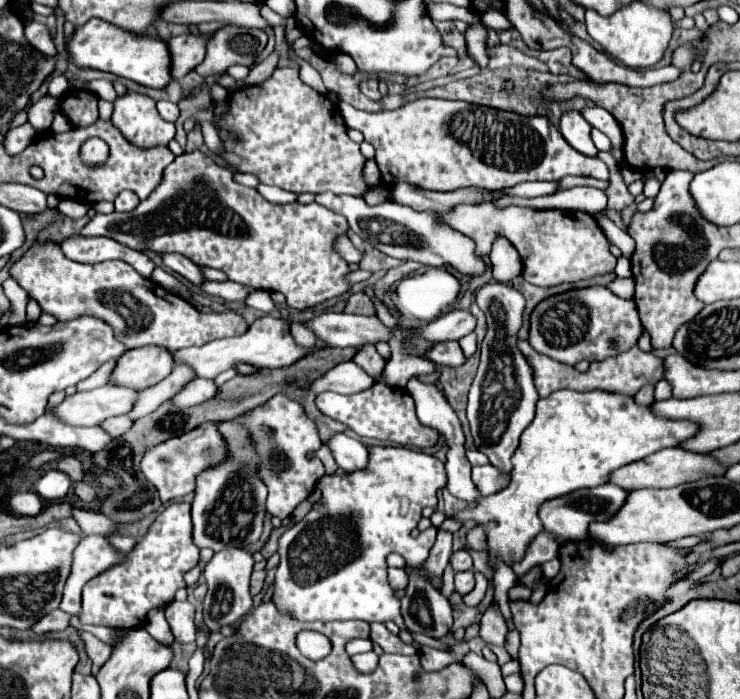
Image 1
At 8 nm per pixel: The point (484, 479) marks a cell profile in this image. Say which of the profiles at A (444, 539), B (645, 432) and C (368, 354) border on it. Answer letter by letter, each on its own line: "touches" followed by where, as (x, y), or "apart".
A: apart
B: touches (499, 491)
C: apart

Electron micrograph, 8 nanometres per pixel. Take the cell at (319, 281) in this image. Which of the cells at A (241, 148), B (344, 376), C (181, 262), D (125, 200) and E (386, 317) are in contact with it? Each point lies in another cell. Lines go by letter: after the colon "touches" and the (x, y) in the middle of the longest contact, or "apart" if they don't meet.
A: touches (229, 166)
B: apart
C: touches (181, 254)
D: touches (128, 211)
E: apart

